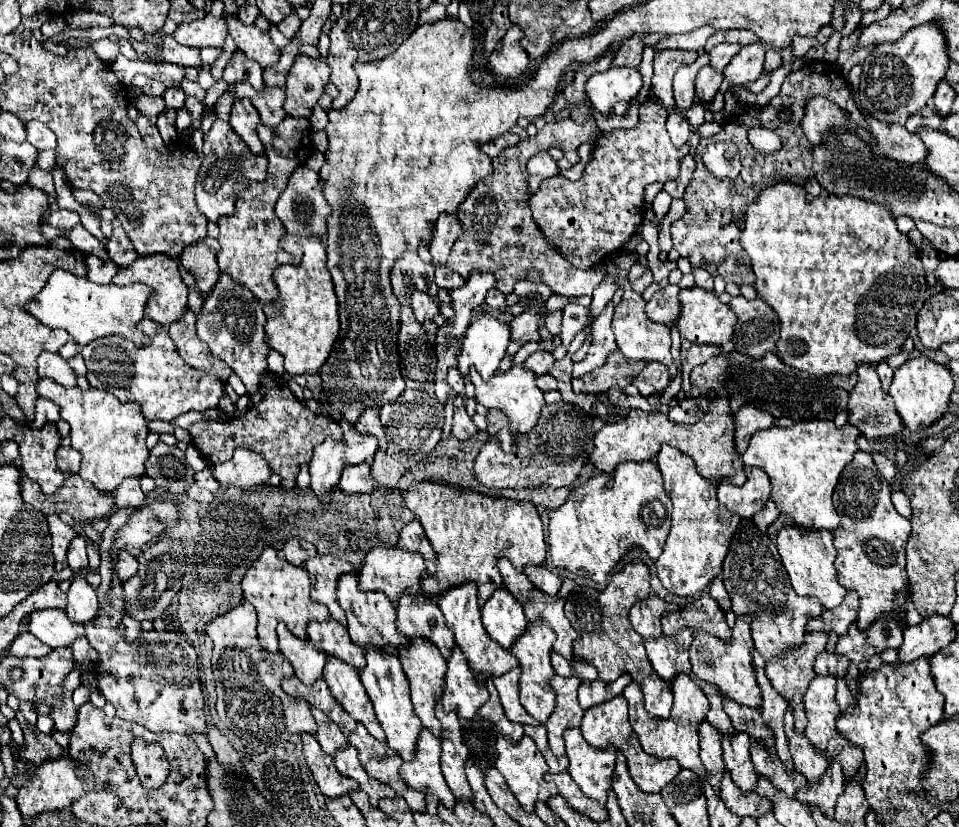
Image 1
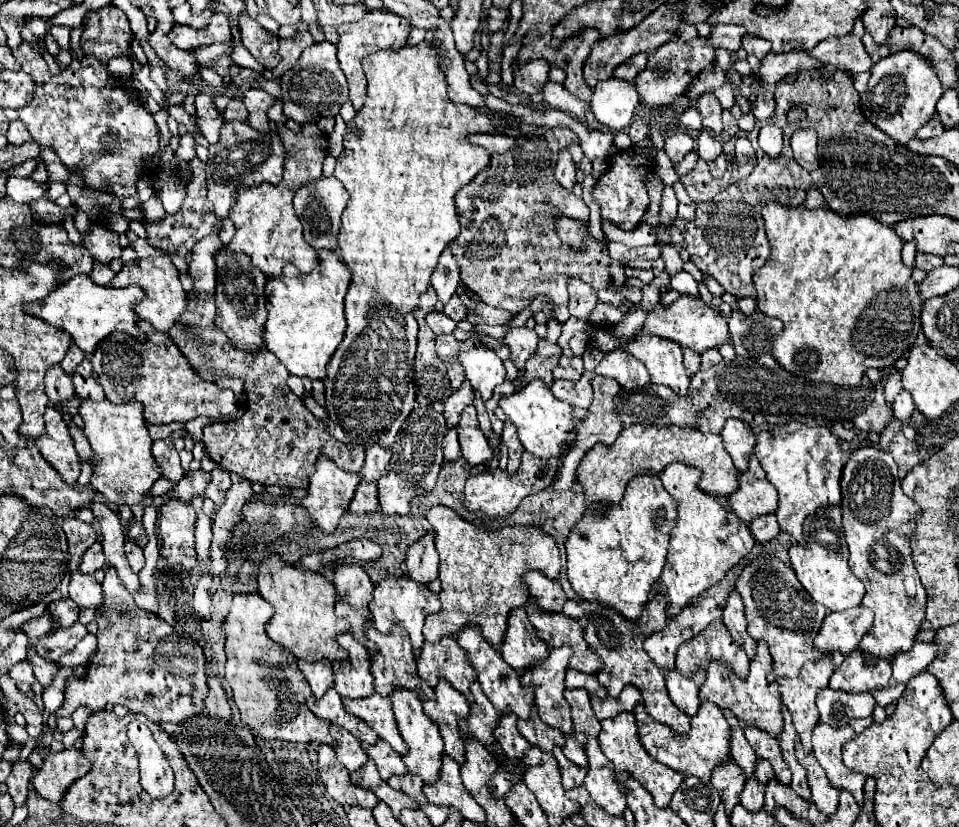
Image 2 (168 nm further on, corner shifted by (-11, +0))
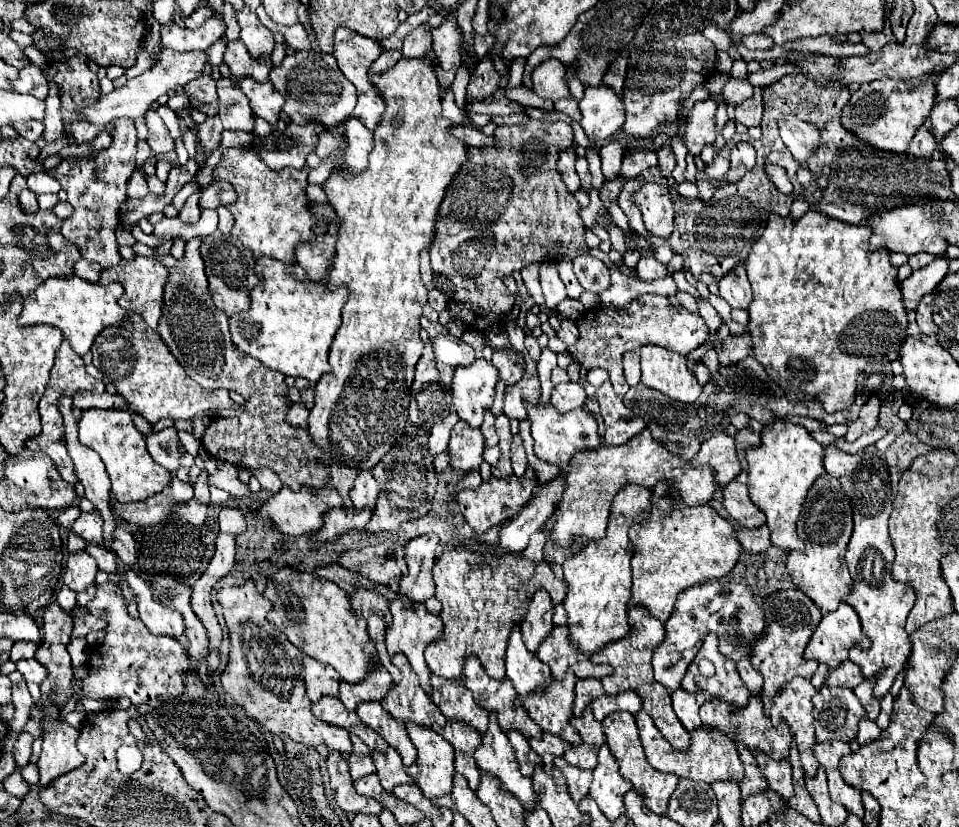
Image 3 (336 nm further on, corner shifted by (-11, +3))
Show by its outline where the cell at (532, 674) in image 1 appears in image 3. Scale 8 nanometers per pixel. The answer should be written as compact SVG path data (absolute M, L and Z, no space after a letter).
M567 673L567 677L559 683L551 683L545 691L533 693L529 697L519 697L515 705L523 707L529 717L545 731L551 735L557 735L571 745L579 745L581 737L579 733L571 727L569 719L573 717L573 689L575 689L575 673Z

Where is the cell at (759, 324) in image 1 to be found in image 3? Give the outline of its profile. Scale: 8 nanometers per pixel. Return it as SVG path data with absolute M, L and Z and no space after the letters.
M749 333L741 335L741 337L729 337L727 341L721 343L721 353L719 353L719 365L727 367L733 365L737 361L741 361L743 357L751 355L751 337Z

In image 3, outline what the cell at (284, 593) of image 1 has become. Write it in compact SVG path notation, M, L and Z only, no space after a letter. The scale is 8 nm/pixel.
M283 567L281 571L277 571L267 581L267 589L263 593L273 605L267 619L277 625L299 651L331 665L343 681L365 681L367 673L371 673L379 657L375 653L375 645L371 645L369 641L363 617L353 615L347 593L333 581L317 577L317 589L311 589L313 581L313 575L293 571L291 567Z

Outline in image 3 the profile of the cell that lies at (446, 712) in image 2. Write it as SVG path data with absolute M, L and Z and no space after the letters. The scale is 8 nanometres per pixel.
M447 721L445 727L435 725L435 731L447 739L453 749L455 749L455 771L461 773L469 781L469 789L475 791L479 787L479 769L475 765L473 753L479 747L481 735L467 723L457 723L457 721Z

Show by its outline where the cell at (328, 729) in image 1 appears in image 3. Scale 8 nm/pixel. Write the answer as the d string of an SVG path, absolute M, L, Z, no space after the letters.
M351 733L351 741L353 741L353 753L349 755L349 771L351 771L351 779L357 781L359 777L373 773L375 765L371 761L371 751L367 749L367 745L363 745L363 741L353 733Z

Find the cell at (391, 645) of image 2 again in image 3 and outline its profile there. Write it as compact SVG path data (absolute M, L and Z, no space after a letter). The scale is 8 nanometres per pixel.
M395 655L393 663L399 667L403 679L399 685L393 685L387 697L381 701L383 709L403 725L417 723L425 727L433 727L435 723L443 727L447 719L437 709L437 705L425 695L423 687L419 685L419 679L415 677L415 671L411 669L407 657Z

